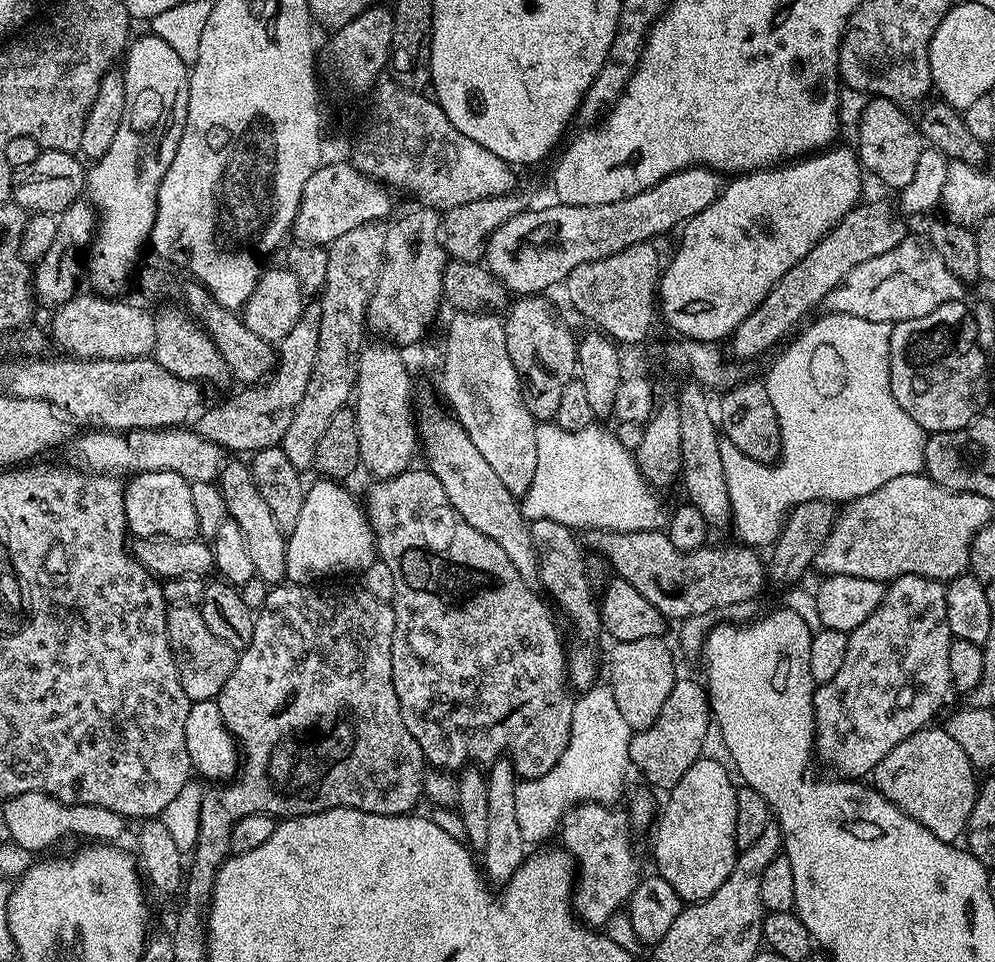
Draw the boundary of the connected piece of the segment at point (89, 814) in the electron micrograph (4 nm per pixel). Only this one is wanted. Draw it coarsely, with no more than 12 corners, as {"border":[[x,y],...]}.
{"border":[[45,792],[2,808],[11,843],[44,854],[67,832],[116,842],[125,817]]}

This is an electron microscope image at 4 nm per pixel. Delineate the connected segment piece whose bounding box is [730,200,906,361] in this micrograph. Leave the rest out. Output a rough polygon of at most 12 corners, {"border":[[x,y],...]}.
{"border":[[884,200],[849,210],[736,327],[770,351],[854,266],[905,240]]}

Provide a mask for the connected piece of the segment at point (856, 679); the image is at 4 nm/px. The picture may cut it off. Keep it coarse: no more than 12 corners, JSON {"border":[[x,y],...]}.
{"border":[[887,585],[814,694],[815,755],[867,777],[953,691],[946,587]]}

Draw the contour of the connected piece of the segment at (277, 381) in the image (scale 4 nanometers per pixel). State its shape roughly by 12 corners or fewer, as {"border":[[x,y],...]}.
{"border":[[319,303],[278,341],[267,379],[195,431],[247,454],[280,446],[314,373]]}

